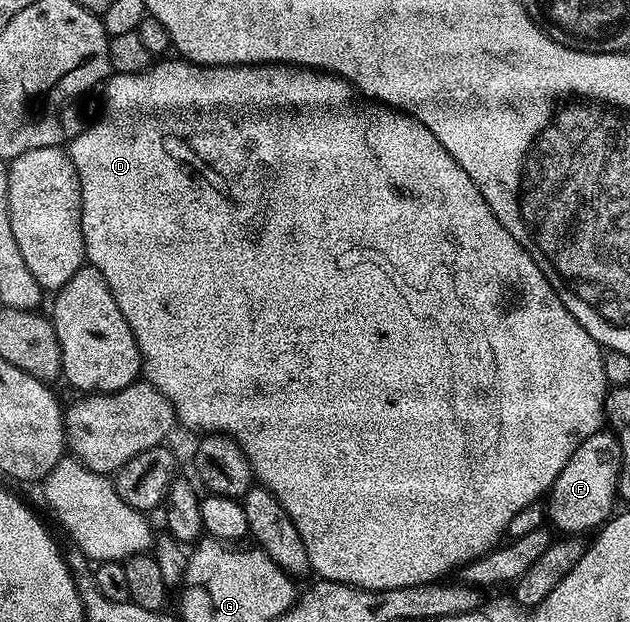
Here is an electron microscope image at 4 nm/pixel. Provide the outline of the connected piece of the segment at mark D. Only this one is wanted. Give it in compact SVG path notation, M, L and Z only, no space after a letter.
M174 59L174 60L175 60L175 61L159 61L159 60L156 60L156 61L155 61L155 62L154 62L154 63L153 63L153 64L152 64L152 65L151 65L151 66L150 66L150 67L149 67L149 68L147 68L147 69L146 69L146 70L145 70L145 71L141 71L141 72L140 72L140 73L115 73L115 74L114 74L114 75L112 75L112 76L110 76L110 77L108 77L108 78L107 78L107 80L106 80L106 82L105 82L105 88L107 88L107 90L105 90L105 91L104 91L104 93L103 93L103 110L101 110L101 111L100 111L100 113L99 113L99 118L97 118L97 119L96 119L96 121L95 121L95 122L90 122L90 124L88 124L88 125L87 125L87 126L86 126L86 128L87 128L87 129L88 129L88 130L89 130L89 132L90 132L90 133L91 133L91 141L78 141L78 139L76 139L76 137L75 137L75 136L72 136L72 137L71 137L71 138L70 138L70 141L69 141L69 154L70 154L70 156L71 156L71 159L72 159L72 163L73 163L73 166L75 166L75 167L76 167L76 173L77 173L77 175L78 175L78 176L79 176L79 182L80 182L80 183L81 183L81 207L82 207L82 208L83 208L83 209L84 209L84 211L85 211L85 257L86 257L86 260L87 260L87 261L88 261L88 262L90 262L90 264L93 264L93 265L95 265L95 266L96 266L96 267L97 267L97 271L101 271L101 272L102 272L102 273L103 273L103 274L104 274L104 275L105 275L105 283L109 283L109 291L113 291L113 295L114 295L114 296L115 296L115 297L118 297L118 299L119 299L119 306L120 306L120 307L121 307L121 315L125 315L125 323L129 323L129 327L130 327L130 328L131 328L131 330L132 330L132 331L133 331L133 339L134 339L134 340L135 340L135 342L136 342L136 343L137 343L137 347L138 347L138 348L139 348L139 354L140 354L140 356L141 356L141 357L142 357L142 364L141 364L141 373L142 373L142 376L143 376L143 377L144 377L144 378L145 378L145 381L146 381L146 384L149 384L149 385L151 385L151 386L152 386L152 387L154 387L154 389L156 389L156 390L157 390L157 392L159 392L159 394L161 394L161 395L162 395L162 396L163 396L163 398L164 398L164 399L166 399L166 401L167 401L167 404L168 404L168 405L170 405L170 407L171 407L171 412L172 412L172 413L174 413L174 414L175 414L175 420L176 420L176 422L178 422L178 424L179 424L179 425L180 425L180 426L182 426L182 425L184 425L184 427L185 427L185 428L187 428L187 429L196 429L196 431L197 431L197 432L199 432L199 435L226 435L226 436L228 436L228 437L231 437L231 438L233 438L233 440L235 440L235 442L236 442L236 443L237 443L237 444L239 444L239 446L240 446L240 447L241 447L241 451L242 451L242 452L243 452L243 453L244 453L244 455L245 455L245 456L247 456L247 458L248 458L248 459L249 459L249 463L250 463L250 464L251 464L251 472L252 472L252 474L253 474L253 477L254 477L254 480L255 480L255 481L256 481L256 482L258 482L258 484L259 484L259 485L260 485L260 486L262 486L262 488L264 488L264 489L267 489L267 490L268 490L268 491L269 491L269 492L271 492L271 494L273 494L273 496L275 496L275 498L276 498L276 499L278 499L278 500L279 500L279 502L280 502L280 503L281 503L281 507L285 507L285 511L286 511L286 512L287 512L287 514L288 514L288 515L289 515L289 519L293 519L293 527L297 527L297 535L301 535L301 543L305 543L305 547L306 547L306 548L307 548L307 550L308 550L308 551L309 551L309 563L310 563L310 564L311 564L311 568L312 568L312 570L314 570L314 572L315 572L315 573L316 573L316 574L317 574L317 573L318 573L318 572L319 572L319 574L318 574L318 576L319 576L319 577L320 577L320 578L322 578L322 580L325 580L325 581L336 581L336 582L337 582L337 583L345 583L345 584L346 584L346 585L355 585L355 586L357 586L357 588L358 588L358 589L392 589L392 588L393 588L393 587L413 587L413 586L414 586L414 585L424 585L424 584L425 584L425 583L429 583L429 582L430 582L430 581L437 581L437 580L440 580L440 579L443 579L443 578L446 578L446 577L447 577L447 576L448 576L448 575L451 575L451 574L447 574L447 575L446 575L446 573L451 573L451 572L453 572L453 571L454 571L454 569L459 569L459 568L460 568L460 569L459 569L459 570L462 570L462 569L463 569L463 568L464 568L464 567L466 567L466 566L468 566L468 565L470 565L470 564L471 564L471 562L472 562L472 561L476 561L476 559L478 559L478 557L484 557L484 556L485 556L485 554L486 554L486 553L490 553L490 552L491 552L491 550L492 550L492 549L494 549L494 548L496 548L496 546L498 546L498 545L499 545L499 544L500 544L500 542L502 542L502 541L503 541L503 540L504 540L504 537L505 537L505 534L506 534L506 533L507 533L507 528L508 528L508 527L509 527L509 523L510 523L510 522L511 522L511 520L512 520L512 519L513 519L513 515L517 515L517 511L521 511L521 507L529 507L529 503L533 503L533 502L534 502L534 501L537 501L537 500L540 500L540 498L542 498L542 497L543 497L543 496L544 496L544 494L546 494L546 493L547 493L547 492L548 492L548 490L550 490L550 487L551 487L551 485L552 485L552 483L553 483L553 482L554 482L554 481L555 481L555 480L556 480L556 479L557 479L557 475L561 475L561 467L565 467L565 463L569 463L569 455L573 455L573 451L574 451L574 450L575 450L575 448L577 448L577 446L579 446L579 442L580 442L580 441L584 441L584 440L585 440L585 439L589 439L589 435L593 435L593 434L594 434L594 433L597 433L597 432L600 432L600 430L602 430L602 429L603 429L603 428L604 428L604 425L605 425L605 402L606 402L606 400L607 400L607 395L608 395L608 392L609 392L609 384L608 384L608 382L607 382L607 379L606 379L606 375L605 375L605 371L604 371L604 370L603 370L603 359L604 359L604 354L605 354L605 353L604 353L604 350L603 350L603 349L602 349L602 348L601 348L601 346L600 346L600 345L599 345L599 344L597 344L597 343L596 343L596 342L595 342L595 341L594 341L594 340L593 340L593 338L592 338L592 337L591 337L591 336L590 336L590 335L589 335L589 331L585 331L585 327L584 327L584 326L583 326L583 325L582 325L582 324L581 324L581 323L577 323L577 319L576 319L576 318L575 318L575 317L574 317L574 315L573 315L573 314L571 314L571 313L570 313L570 312L569 312L569 311L568 311L568 309L567 309L567 308L566 308L566 307L565 307L565 303L564 303L564 302L563 302L563 301L562 301L562 299L561 299L561 298L560 298L560 297L559 297L559 295L558 295L558 292L557 292L557 290L555 290L555 288L553 288L553 287L552 287L552 286L551 286L551 282L550 282L550 281L548 281L548 279L547 279L547 276L546 276L546 275L545 275L545 274L544 274L544 273L543 273L543 272L542 272L542 271L541 271L541 267L540 267L540 266L539 266L539 265L538 265L538 263L537 263L537 262L535 262L535 258L534 258L534 256L532 256L532 254L531 254L531 253L530 253L530 252L528 252L528 250L525 250L525 249L523 249L523 248L522 248L522 247L521 247L521 243L517 243L517 239L513 239L513 235L509 235L509 231L508 231L508 230L507 230L507 229L506 229L506 228L505 228L505 226L503 226L503 225L502 225L502 223L501 223L501 222L500 222L500 221L499 221L499 220L498 220L498 219L497 219L497 215L493 215L493 211L492 211L492 210L491 210L491 208L490 208L490 207L489 207L489 203L485 203L485 199L484 199L484 198L483 198L483 196L482 196L482 195L481 195L481 191L480 191L480 190L479 190L479 188L478 188L478 187L477 187L477 183L473 183L473 179L469 179L469 175L465 175L465 171L464 171L464 170L463 170L463 168L462 168L462 167L460 167L460 165L459 165L459 164L458 164L458 163L457 163L457 159L453 159L453 155L449 155L449 151L445 151L445 147L441 147L441 143L440 143L440 142L439 142L439 140L438 140L438 139L437 139L437 135L433 135L433 131L429 131L429 127L425 127L425 126L424 126L424 125L423 125L423 124L421 124L421 123L420 123L420 121L418 121L418 120L417 120L417 118L415 118L415 117L410 117L410 116L409 116L409 114L407 114L407 113L400 113L400 112L399 112L399 110L397 110L397 109L392 109L392 108L391 108L391 106L390 106L390 105L384 105L384 104L382 104L382 103L376 103L376 102L374 102L374 101L372 101L372 100L370 100L370 99L368 99L368 98L366 98L366 97L364 97L364 96L363 96L363 94L362 94L362 93L360 93L360 92L359 92L359 90L358 90L358 89L356 89L356 88L355 88L355 86L354 86L354 85L352 85L352 84L351 84L351 82L349 82L349 81L347 81L347 80L345 80L345 78L344 78L344 77L340 77L340 76L339 76L339 74L338 74L338 73L325 73L325 72L323 72L323 70L321 70L321 69L309 69L309 68L307 68L307 66L306 66L306 65L281 65L281 64L277 64L277 65L195 65L195 64L194 64L194 63L193 63L193 62L192 62L192 61L184 61L184 60L182 60L182 59Z

